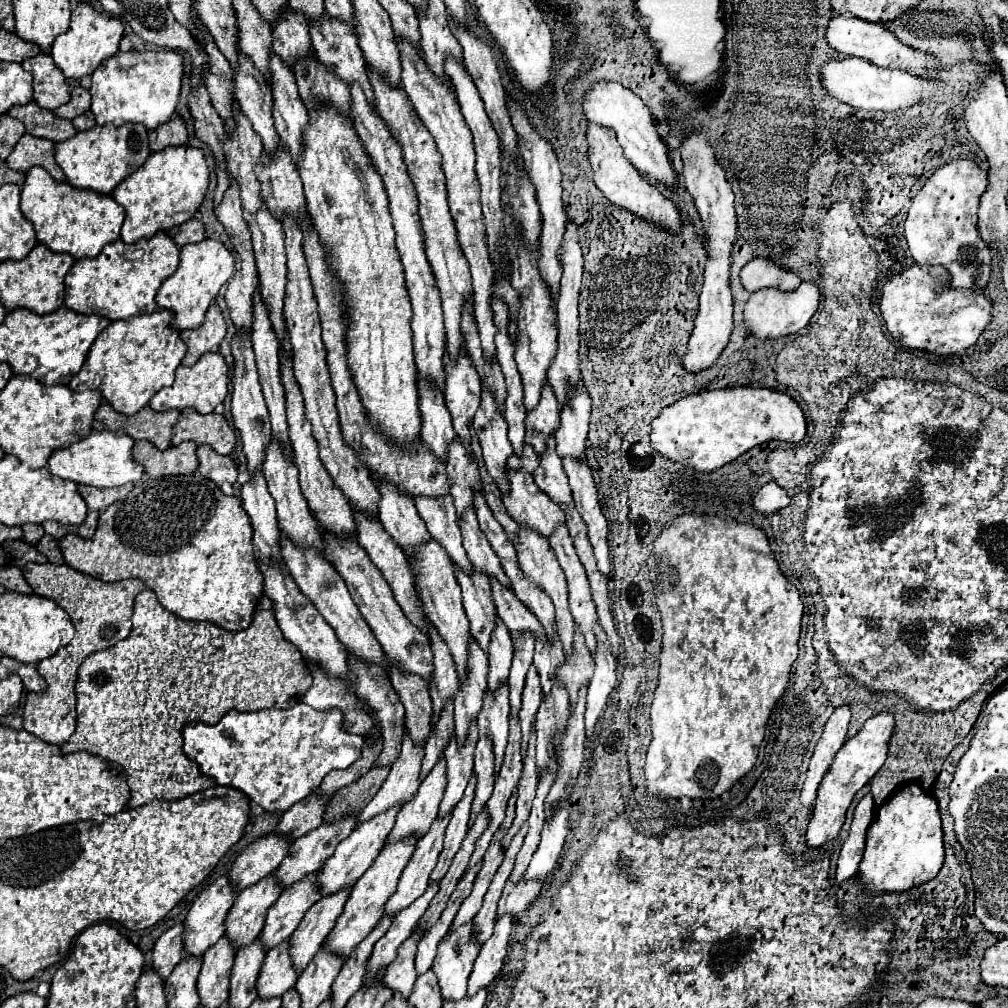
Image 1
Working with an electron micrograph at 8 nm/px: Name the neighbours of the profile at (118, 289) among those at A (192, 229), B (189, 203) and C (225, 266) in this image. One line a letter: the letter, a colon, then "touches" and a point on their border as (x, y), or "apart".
A: touches (173, 240)
B: touches (143, 238)
C: touches (167, 278)

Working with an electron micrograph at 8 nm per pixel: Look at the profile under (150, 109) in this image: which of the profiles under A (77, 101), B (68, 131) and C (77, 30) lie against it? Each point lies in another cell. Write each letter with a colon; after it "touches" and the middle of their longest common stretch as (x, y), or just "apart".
A: touches (91, 99)
B: apart
C: touches (105, 60)

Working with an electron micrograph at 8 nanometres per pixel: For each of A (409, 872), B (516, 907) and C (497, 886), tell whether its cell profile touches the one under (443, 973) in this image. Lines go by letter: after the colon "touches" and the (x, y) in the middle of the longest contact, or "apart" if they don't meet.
A: apart
B: apart
C: touches (473, 935)

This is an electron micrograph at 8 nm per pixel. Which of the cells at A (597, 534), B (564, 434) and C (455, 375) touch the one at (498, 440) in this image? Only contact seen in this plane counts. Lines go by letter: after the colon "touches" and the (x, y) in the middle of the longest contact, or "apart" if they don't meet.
A: apart
B: apart
C: touches (476, 412)

